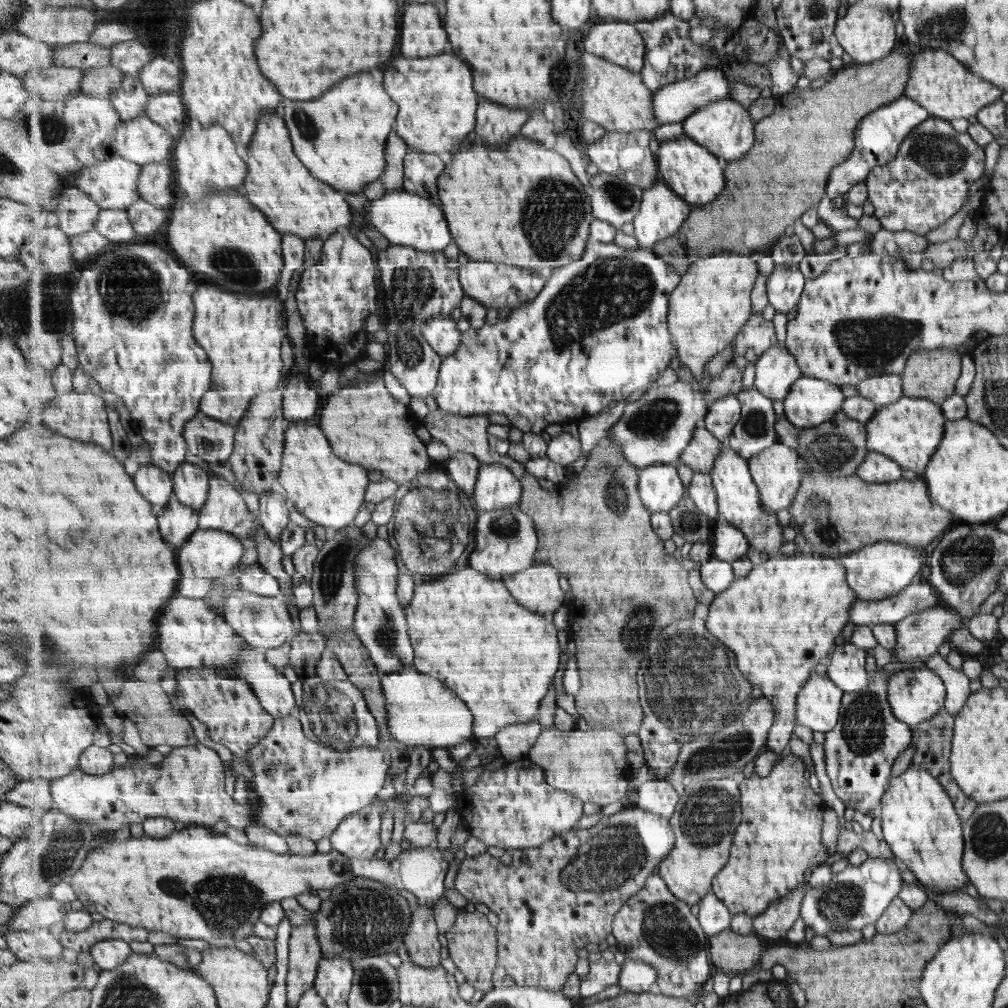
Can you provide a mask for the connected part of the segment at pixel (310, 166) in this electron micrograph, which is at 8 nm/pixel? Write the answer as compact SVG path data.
M357 74L335 86L335 90L323 94L323 98L311 101L285 102L284 122L291 130L295 153L315 178L330 184L335 190L345 193L363 193L371 182L378 181L386 174L386 150L390 135L395 132L400 112L398 103L385 92L383 84L373 74Z

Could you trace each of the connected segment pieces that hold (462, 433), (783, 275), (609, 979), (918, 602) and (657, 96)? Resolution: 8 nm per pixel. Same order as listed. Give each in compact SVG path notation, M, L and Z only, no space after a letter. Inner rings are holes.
M437 408L426 415L424 418L424 426L433 439L440 440L454 452L473 454L478 457L482 464L499 463L503 466L507 466L507 468L511 468L511 470L515 472L519 480L523 480L525 474L528 474L523 463L513 460L513 458L510 458L508 455L496 453L491 450L489 442L490 435L489 430L487 430L487 428L491 426L491 420L489 420L487 415L463 417Z
M773 262L773 269L767 277L767 298L775 312L787 314L798 308L806 279L799 268Z
M591 961L589 972L585 979L580 983L580 998L591 998L607 990L607 986L619 984L622 965L617 962L597 962Z
M928 582L907 586L891 597L867 601L857 600L850 609L850 622L856 626L889 624L893 626L909 614L939 606L938 594Z
M723 68L705 69L698 72L696 77L663 86L662 89L654 92L654 112L656 118L661 125L673 122L683 123L687 121L687 118L693 117L699 110L705 109L712 103L732 99L730 80L731 78Z

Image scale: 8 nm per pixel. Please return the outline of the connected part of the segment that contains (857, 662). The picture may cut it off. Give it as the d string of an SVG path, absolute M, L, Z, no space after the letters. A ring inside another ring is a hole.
M847 643L834 648L827 674L845 693L859 692L871 684L865 650Z

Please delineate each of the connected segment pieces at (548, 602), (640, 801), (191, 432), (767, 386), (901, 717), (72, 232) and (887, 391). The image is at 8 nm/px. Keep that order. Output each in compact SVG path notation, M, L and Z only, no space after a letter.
M535 563L530 569L507 576L503 582L518 603L552 619L564 604L565 592L559 586L560 575L553 566Z
M651 779L637 788L637 806L670 819L681 800L673 783Z
M205 413L186 423L189 450L205 463L226 463L234 451L236 426L209 418Z
M779 342L779 344L767 350L756 362L755 368L754 386L759 392L765 394L767 398L771 398L773 401L781 400L781 402L784 402L795 382L798 382L803 377L799 362L797 362L795 355L791 354L791 350L787 348L786 342Z
M907 666L892 668L886 692L894 718L898 722L906 723L909 728L931 719L939 712L939 708L945 705L946 700L945 684L942 679L925 666L919 669L911 669Z
M67 186L59 194L58 210L52 214L53 221L71 238L95 229L101 207L91 195L78 186Z
M880 375L857 385L858 394L875 401L875 406L890 405L902 396L902 380L899 375Z

